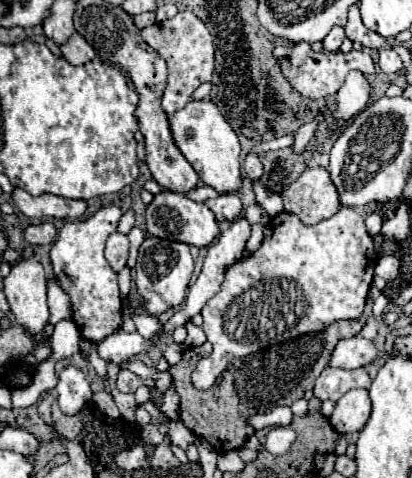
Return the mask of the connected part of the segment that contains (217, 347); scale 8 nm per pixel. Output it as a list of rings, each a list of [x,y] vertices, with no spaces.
[[[341,207],[333,217],[315,225],[303,225],[291,213],[275,215],[265,227],[263,245],[251,257],[237,261],[225,271],[219,293],[211,297],[201,311],[203,331],[207,341],[213,345],[213,353],[199,361],[197,369],[193,371],[193,385],[197,389],[209,389],[235,357],[251,355],[263,347],[299,337],[303,333],[321,331],[329,323],[341,319],[359,317],[365,309],[375,263],[377,253],[373,239],[365,229],[365,219],[355,209]]]

